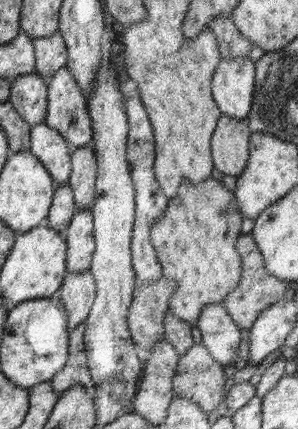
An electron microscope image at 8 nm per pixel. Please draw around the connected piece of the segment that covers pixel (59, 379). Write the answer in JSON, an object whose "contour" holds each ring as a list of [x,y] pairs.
{"contour":[[[83,321],[69,332],[67,362],[50,380],[50,385],[59,398],[65,395],[65,390],[69,390],[76,384],[82,384],[89,397],[95,395],[95,383],[88,369],[86,346],[84,345],[85,325],[86,321]]]}

